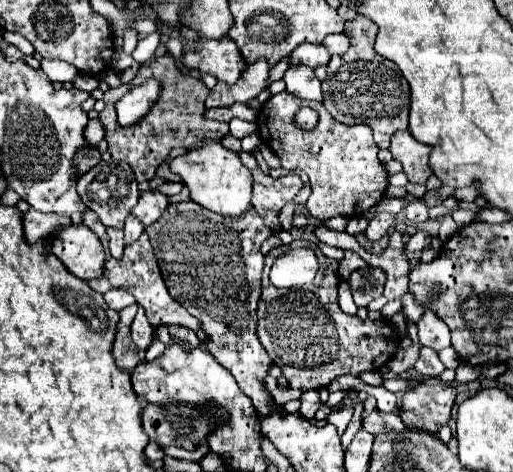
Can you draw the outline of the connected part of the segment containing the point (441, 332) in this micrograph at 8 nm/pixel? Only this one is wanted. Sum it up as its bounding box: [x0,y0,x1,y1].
[418,310,450,352]

